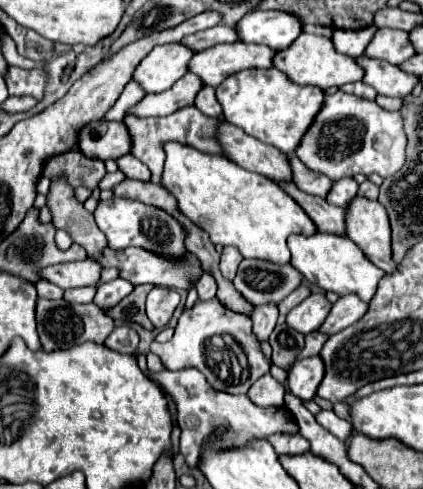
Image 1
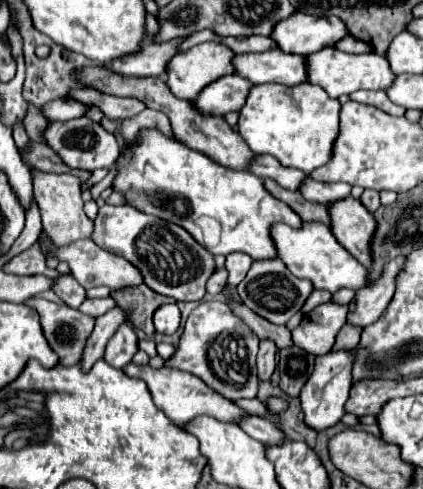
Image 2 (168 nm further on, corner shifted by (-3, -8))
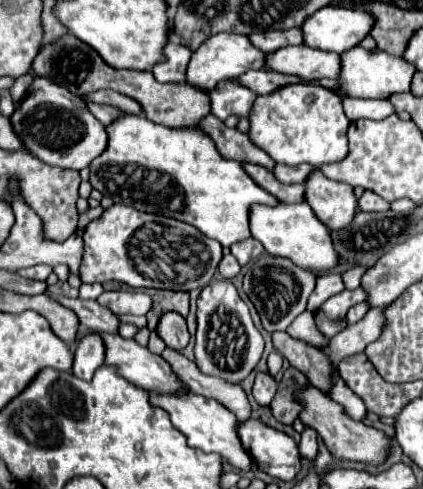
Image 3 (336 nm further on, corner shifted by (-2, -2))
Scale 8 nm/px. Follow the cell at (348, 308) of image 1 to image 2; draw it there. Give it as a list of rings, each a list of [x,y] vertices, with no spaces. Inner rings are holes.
[[[404,256],[388,262],[382,278],[374,280],[368,288],[362,288],[356,292],[354,300],[348,304],[350,308],[348,320],[346,320],[348,324],[366,328],[380,318],[380,314],[386,310],[388,302],[394,296],[394,278],[402,270],[402,266],[404,266]]]

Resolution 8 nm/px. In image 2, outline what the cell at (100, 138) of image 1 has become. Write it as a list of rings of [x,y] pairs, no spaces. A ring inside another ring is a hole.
[[[76,118],[68,122],[50,122],[46,130],[46,140],[48,146],[70,166],[70,168],[80,168],[80,170],[96,170],[96,168],[110,168],[118,156],[120,156],[120,146],[118,140],[112,132],[104,130],[102,124],[92,122],[90,118]]]

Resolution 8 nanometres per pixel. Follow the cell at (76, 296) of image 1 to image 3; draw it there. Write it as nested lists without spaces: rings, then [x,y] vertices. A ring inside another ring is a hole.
[[[103,292],[97,302],[105,308],[109,308],[113,314],[135,314],[145,316],[153,302],[151,296],[145,292]]]

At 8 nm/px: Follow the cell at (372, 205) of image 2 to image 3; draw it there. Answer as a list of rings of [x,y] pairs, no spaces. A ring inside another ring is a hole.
[[[369,190],[357,200],[357,206],[361,212],[387,212],[391,208],[387,200],[379,198],[375,192],[369,192]]]

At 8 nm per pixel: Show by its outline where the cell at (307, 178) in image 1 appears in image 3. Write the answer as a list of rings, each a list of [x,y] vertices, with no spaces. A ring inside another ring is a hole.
[[[207,114],[205,118],[201,118],[199,128],[205,134],[209,134],[209,138],[213,138],[213,142],[223,158],[237,160],[237,162],[251,162],[251,164],[259,164],[259,166],[273,170],[275,162],[271,160],[271,156],[267,152],[263,152],[259,146],[255,146],[247,134],[239,132],[237,128],[227,128],[213,114]]]

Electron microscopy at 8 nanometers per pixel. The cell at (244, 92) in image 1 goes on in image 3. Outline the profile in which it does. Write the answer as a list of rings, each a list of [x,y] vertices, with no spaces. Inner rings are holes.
[[[291,84],[275,90],[273,94],[257,98],[251,114],[251,132],[249,138],[275,162],[289,166],[311,164],[315,168],[331,162],[339,162],[347,156],[347,128],[349,118],[343,112],[341,100],[337,94],[321,86]]]

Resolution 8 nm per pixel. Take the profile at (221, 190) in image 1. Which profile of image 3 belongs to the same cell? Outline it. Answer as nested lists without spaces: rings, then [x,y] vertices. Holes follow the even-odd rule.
[[[123,114],[107,126],[107,136],[107,150],[89,166],[93,188],[113,202],[187,222],[221,242],[221,246],[231,246],[251,236],[251,204],[279,204],[277,198],[249,178],[239,162],[221,158],[211,138],[199,128],[167,128],[145,116]]]

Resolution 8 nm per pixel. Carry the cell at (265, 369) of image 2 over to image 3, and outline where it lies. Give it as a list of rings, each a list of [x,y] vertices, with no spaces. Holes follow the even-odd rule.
[[[259,372],[253,384],[253,398],[259,406],[269,406],[271,400],[275,398],[277,392],[277,384],[275,380],[267,374],[267,372]]]

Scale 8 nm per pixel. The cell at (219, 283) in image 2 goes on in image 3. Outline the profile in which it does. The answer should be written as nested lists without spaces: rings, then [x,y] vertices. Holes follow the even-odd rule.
[[[225,252],[223,260],[221,260],[221,264],[219,264],[221,276],[223,276],[223,278],[233,278],[233,276],[239,274],[239,270],[241,270],[241,266],[239,266],[239,262],[235,262],[235,256],[233,256],[231,252]]]

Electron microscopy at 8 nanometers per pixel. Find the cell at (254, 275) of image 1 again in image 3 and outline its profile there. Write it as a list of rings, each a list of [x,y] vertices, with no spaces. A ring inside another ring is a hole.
[[[263,254],[245,272],[243,290],[253,302],[253,306],[257,308],[263,328],[267,332],[279,332],[279,330],[283,332],[301,312],[305,312],[307,298],[315,290],[315,280],[317,276],[313,272],[295,266],[289,258],[277,258],[271,254]]]

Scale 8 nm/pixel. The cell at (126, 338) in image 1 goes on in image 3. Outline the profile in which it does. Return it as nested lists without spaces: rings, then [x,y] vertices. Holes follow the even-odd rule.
[[[45,290],[45,294],[49,298],[53,298],[55,302],[59,300],[59,304],[63,304],[65,308],[73,310],[79,318],[79,322],[85,326],[85,328],[91,328],[91,330],[101,330],[101,332],[111,332],[111,334],[117,334],[117,326],[119,326],[119,318],[103,308],[99,302],[95,300],[81,300],[81,298],[65,298],[65,296],[53,296]]]

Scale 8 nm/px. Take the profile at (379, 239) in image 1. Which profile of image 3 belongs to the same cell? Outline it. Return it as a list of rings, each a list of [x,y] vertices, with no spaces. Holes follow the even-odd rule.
[[[319,168],[313,170],[305,182],[305,202],[329,230],[349,226],[357,214],[357,198],[353,188],[325,178]]]

